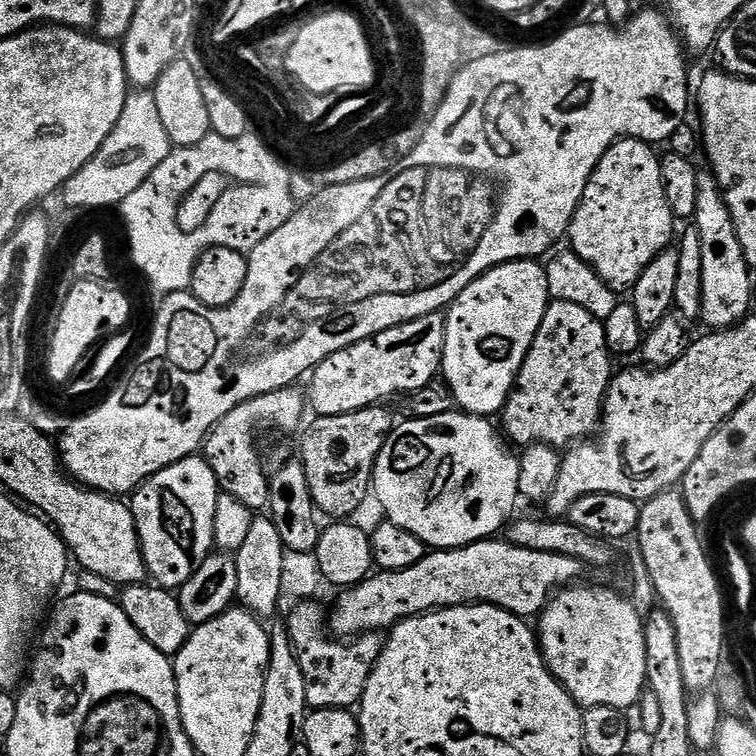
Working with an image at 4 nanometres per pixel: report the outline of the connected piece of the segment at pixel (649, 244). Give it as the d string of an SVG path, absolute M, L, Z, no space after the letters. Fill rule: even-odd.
M621 138L612 145L610 150L598 162L594 174L588 180L586 190L582 194L580 204L566 236L572 244L571 251L581 256L613 290L631 289L632 285L642 278L646 266L658 258L664 249L673 243L672 224L674 217L666 202L666 190L662 186L661 157L656 156L657 149L643 140Z

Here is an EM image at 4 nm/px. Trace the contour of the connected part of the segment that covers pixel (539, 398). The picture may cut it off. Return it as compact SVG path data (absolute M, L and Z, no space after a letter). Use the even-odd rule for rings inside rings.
M552 300L542 318L542 326L538 326L538 334L522 362L520 372L516 375L516 387L504 403L502 419L507 439L513 445L548 444L557 450L587 441L591 437L588 435L592 431L595 433L602 424L604 398L608 395L608 385L614 375L612 360L614 361L614 356L608 350L604 321L582 310L582 306L574 306L574 302Z

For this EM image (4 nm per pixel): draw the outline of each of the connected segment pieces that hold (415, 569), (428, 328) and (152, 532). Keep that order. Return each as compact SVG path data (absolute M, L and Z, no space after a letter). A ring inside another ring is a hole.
M504 538L479 540L461 548L432 550L408 569L380 570L369 575L360 584L341 591L332 616L330 612L330 628L337 637L355 638L365 632L391 630L401 620L411 616L422 616L426 612L435 612L438 608L457 608L463 604L493 604L515 616L536 618L557 589L569 587L581 579L580 572L582 573L582 565L574 558L546 554L542 550L522 550L522 546L514 546Z
M443 311L431 312L422 318L414 318L405 324L394 326L390 330L382 330L377 336L366 338L362 342L354 342L338 354L330 354L320 364L312 369L307 377L306 383L306 404L317 417L344 415L351 412L362 411L372 405L379 405L381 402L388 402L391 396L399 392L403 394L420 394L429 387L432 379L439 377L444 363L444 347L446 346L446 326L448 325L447 315Z
M203 455L166 466L136 489L130 500L148 576L161 588L179 590L214 552L214 506L221 493Z

